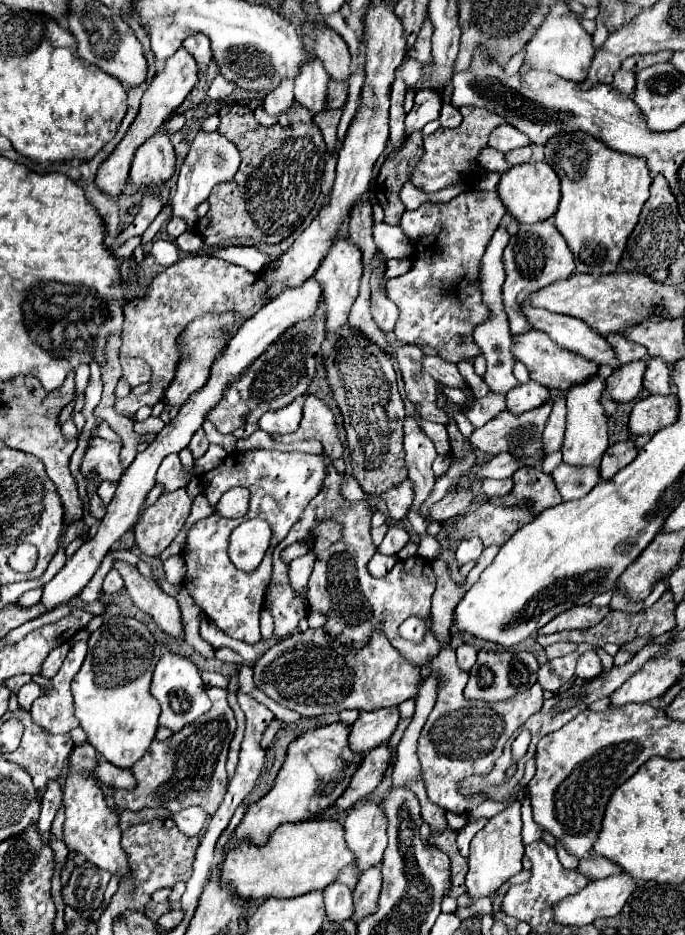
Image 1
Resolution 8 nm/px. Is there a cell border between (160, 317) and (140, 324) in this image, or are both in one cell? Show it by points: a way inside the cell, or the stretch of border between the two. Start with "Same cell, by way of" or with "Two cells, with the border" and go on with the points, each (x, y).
Same cell, by way of (150, 322)

